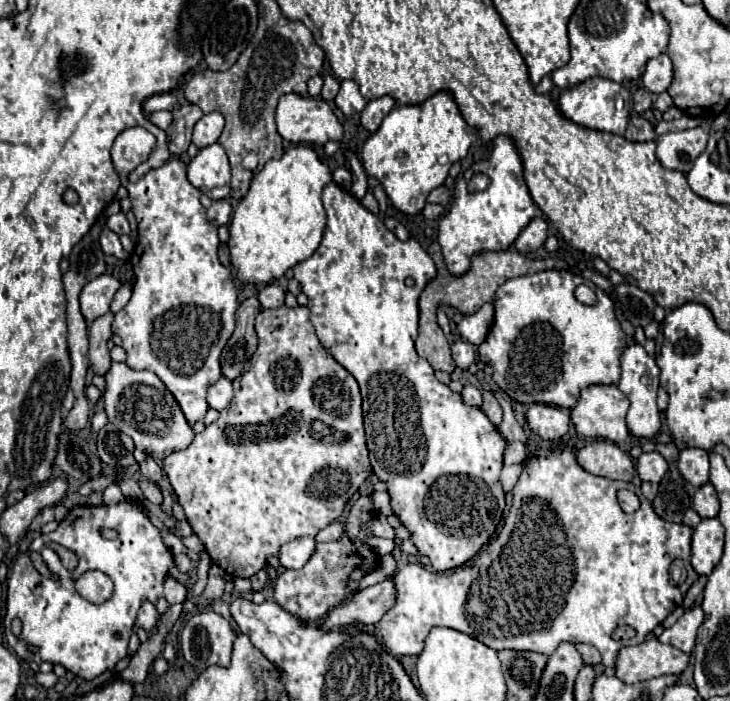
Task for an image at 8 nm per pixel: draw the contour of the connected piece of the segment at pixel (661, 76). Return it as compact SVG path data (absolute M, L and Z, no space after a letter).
M661 54L647 62L647 70L643 74L643 84L649 92L653 92L653 94L665 92L669 88L671 80L673 80L673 68L671 68L671 60L667 54Z

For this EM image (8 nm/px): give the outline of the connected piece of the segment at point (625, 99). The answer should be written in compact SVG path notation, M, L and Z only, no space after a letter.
M587 78L585 82L563 90L557 102L563 116L573 120L575 124L587 126L591 130L623 134L627 128L627 118L629 118L629 100L631 100L631 94L625 86L607 78Z

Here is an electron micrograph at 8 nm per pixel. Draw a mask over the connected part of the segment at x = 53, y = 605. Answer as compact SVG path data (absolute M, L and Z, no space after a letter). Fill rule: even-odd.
M127 498L113 506L75 506L59 522L53 534L41 534L35 538L11 570L7 580L7 614L3 622L7 644L25 662L35 660L37 664L61 664L73 674L93 680L101 672L115 668L115 664L127 656L127 640L133 632L137 612L143 602L157 604L157 600L165 596L165 580L171 576L171 568L173 554L165 546L161 532L149 522L149 516L139 500ZM99 528L115 530L117 538L103 538ZM47 542L71 550L79 560L75 570L67 570L61 564L59 554L53 548L47 548ZM31 554L41 554L47 570L55 578L41 576L31 562ZM87 570L101 570L115 584L113 596L103 606L83 600L75 590L75 580ZM15 618L23 622L21 638L15 638L11 632L11 622ZM27 644L37 646L39 652L31 654Z

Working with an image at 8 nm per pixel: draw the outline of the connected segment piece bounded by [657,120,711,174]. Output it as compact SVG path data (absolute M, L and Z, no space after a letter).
M703 122L703 126L693 130L669 132L657 138L657 158L665 168L679 170L687 174L699 154L703 154L707 146L711 122Z

